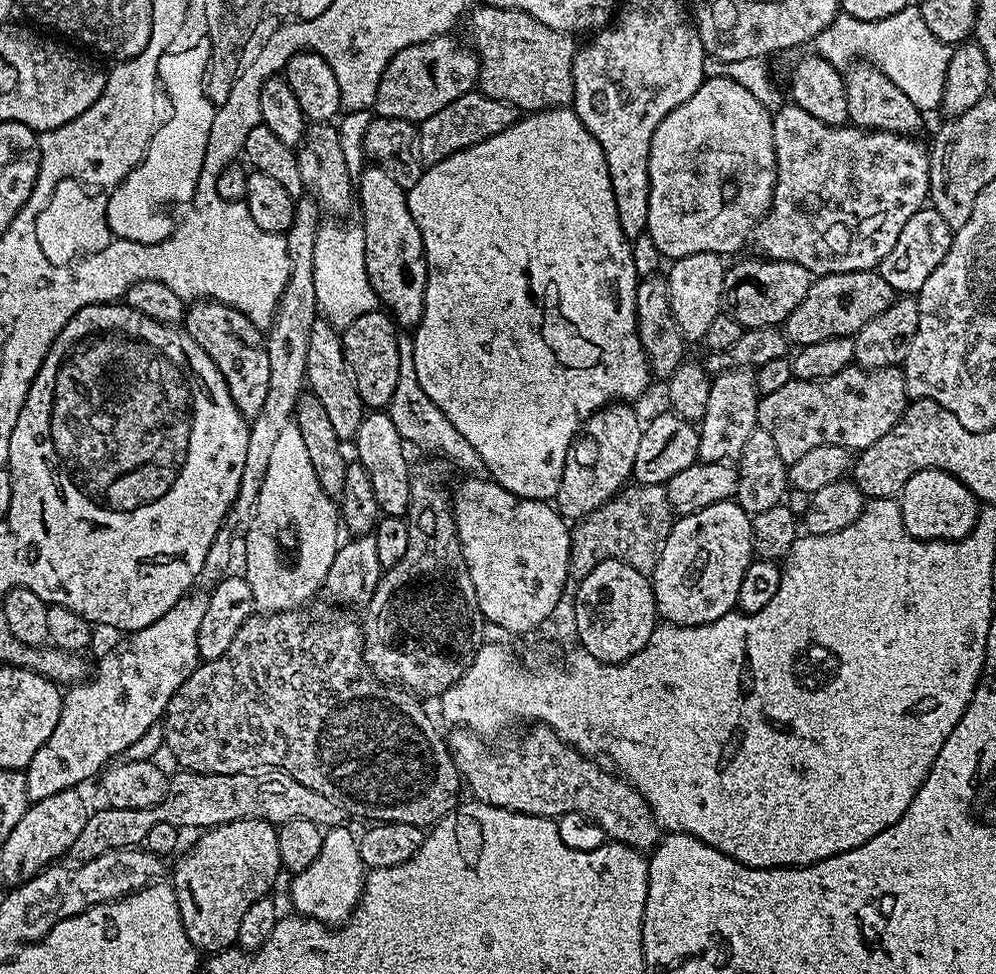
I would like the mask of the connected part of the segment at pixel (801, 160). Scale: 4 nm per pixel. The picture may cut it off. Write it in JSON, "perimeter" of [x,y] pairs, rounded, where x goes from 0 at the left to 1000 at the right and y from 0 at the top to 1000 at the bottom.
{"perimeter":[[[794,105],[778,112],[774,116],[776,127],[776,154],[779,159],[779,190],[776,192],[776,203],[772,209],[771,218],[764,224],[757,237],[757,248],[764,264],[772,267],[788,267],[801,269],[801,273],[809,273],[816,284],[829,281],[845,281],[846,279],[869,279],[879,276],[894,261],[898,248],[902,248],[902,240],[906,240],[906,232],[914,228],[914,220],[923,214],[929,213],[932,205],[932,158],[933,153],[928,152],[916,140],[903,140],[900,136],[878,136],[860,131],[858,129],[836,129],[829,125],[821,125],[817,117],[805,113],[805,109]]]}

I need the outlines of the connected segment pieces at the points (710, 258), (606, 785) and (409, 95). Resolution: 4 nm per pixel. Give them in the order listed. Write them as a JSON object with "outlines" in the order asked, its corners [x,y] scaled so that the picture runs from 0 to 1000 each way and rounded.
{"outlines":[[[[721,260],[692,261],[674,268],[675,276],[669,279],[671,297],[673,298],[673,318],[677,318],[677,331],[681,331],[681,339],[688,350],[706,350],[709,338],[715,334],[717,326],[725,319],[725,305],[727,302],[727,281],[729,278],[728,264]]],[[[542,741],[537,745],[531,746],[534,747],[526,756],[526,761],[523,762],[522,768],[506,768],[503,772],[497,772],[496,769],[490,768],[490,764],[485,755],[479,754],[473,749],[458,749],[455,756],[451,755],[449,757],[450,766],[453,771],[456,782],[458,783],[458,790],[462,792],[465,804],[468,806],[469,812],[470,809],[474,812],[473,816],[479,821],[483,821],[485,825],[491,825],[492,828],[500,828],[501,830],[507,830],[513,834],[523,834],[524,836],[532,836],[533,838],[549,838],[551,840],[563,840],[562,838],[570,838],[573,834],[579,834],[582,838],[587,838],[590,842],[595,842],[604,853],[607,854],[609,861],[611,863],[617,864],[619,867],[628,867],[634,871],[640,873],[655,873],[663,866],[665,861],[665,850],[664,847],[660,846],[657,836],[655,835],[654,830],[651,829],[649,819],[645,816],[644,813],[639,810],[636,805],[632,805],[630,801],[623,799],[617,792],[609,793],[604,785],[601,784],[601,779],[591,778],[587,773],[581,772],[579,768],[573,768],[569,762],[567,762],[565,756],[559,754],[558,748],[551,747],[549,742]]],[[[447,35],[400,51],[400,55],[392,60],[380,86],[377,118],[404,121],[421,128],[422,124],[432,121],[432,117],[440,117],[444,109],[452,109],[452,105],[464,101],[464,97],[475,93],[482,81],[482,62],[477,52],[466,50],[454,39]]]]}

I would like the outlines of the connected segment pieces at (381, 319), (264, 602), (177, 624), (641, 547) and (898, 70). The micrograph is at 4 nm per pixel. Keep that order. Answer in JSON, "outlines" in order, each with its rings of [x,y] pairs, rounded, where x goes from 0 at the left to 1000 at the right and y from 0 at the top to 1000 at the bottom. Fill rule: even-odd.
{"outlines":[[[[386,318],[363,322],[361,326],[351,332],[349,337],[344,338],[343,348],[347,372],[355,384],[359,405],[370,420],[389,420],[393,410],[396,409],[396,400],[400,394],[401,386],[399,342],[399,334]]],[[[290,437],[279,449],[279,456],[271,469],[269,493],[263,495],[261,516],[257,518],[255,531],[255,546],[261,551],[254,559],[253,555],[246,557],[243,564],[243,590],[252,598],[255,618],[262,625],[300,625],[301,616],[311,615],[317,604],[319,606],[319,602],[324,601],[325,588],[343,557],[343,535],[338,514],[325,508],[318,493],[315,478],[309,476],[303,441]],[[288,542],[293,542],[294,548],[301,550],[301,560],[297,563],[297,576],[290,583],[285,583],[276,550]]],[[[208,611],[185,612],[175,622],[171,622],[171,626],[167,626],[167,630],[159,634],[159,639],[151,639],[151,643],[121,656],[124,658],[121,659],[120,666],[110,670],[94,686],[91,697],[71,703],[63,711],[64,724],[58,737],[58,745],[54,745],[54,754],[46,758],[42,770],[38,770],[34,778],[30,778],[24,793],[29,822],[50,819],[50,815],[58,815],[67,809],[80,807],[83,801],[88,801],[91,797],[99,798],[113,781],[123,777],[128,768],[147,754],[149,747],[159,743],[179,704],[183,704],[183,700],[187,700],[203,680],[199,671],[199,643],[203,643],[208,621]]],[[[632,496],[573,543],[571,592],[581,598],[600,577],[609,575],[623,575],[646,591],[654,592],[676,537],[677,527],[668,498]]],[[[913,6],[902,14],[894,14],[894,18],[878,23],[840,14],[837,23],[819,37],[817,48],[818,56],[840,68],[851,68],[862,62],[878,67],[924,111],[925,116],[932,117],[935,111],[944,111],[956,49],[934,35],[930,23],[926,23],[923,7]]]]}

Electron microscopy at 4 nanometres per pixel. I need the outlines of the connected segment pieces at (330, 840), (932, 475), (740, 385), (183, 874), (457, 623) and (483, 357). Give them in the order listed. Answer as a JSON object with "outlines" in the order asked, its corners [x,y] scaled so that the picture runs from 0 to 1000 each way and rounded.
{"outlines":[[[[348,847],[330,850],[326,853],[322,876],[305,894],[296,896],[293,910],[291,912],[291,922],[294,932],[300,939],[306,940],[309,944],[318,945],[330,951],[341,951],[348,948],[352,944],[358,929],[361,925],[361,920],[365,915],[365,900],[367,892],[362,883],[362,878],[359,877],[358,859],[356,853],[349,851]]],[[[940,480],[916,488],[907,500],[902,516],[907,539],[923,554],[964,554],[976,546],[983,533],[984,515],[975,503],[953,485]]],[[[732,378],[722,383],[713,396],[713,413],[709,425],[701,433],[703,440],[703,472],[708,476],[725,476],[738,473],[749,458],[749,450],[761,438],[761,403],[759,384],[755,378]]],[[[236,842],[230,846],[220,846],[218,850],[210,850],[202,858],[205,859],[190,873],[189,879],[185,880],[181,888],[178,889],[177,896],[173,900],[171,899],[171,907],[175,915],[177,915],[181,946],[187,955],[187,963],[191,963],[191,967],[202,978],[216,979],[226,976],[237,969],[239,951],[243,951],[243,943],[247,939],[247,934],[251,934],[251,930],[255,930],[259,925],[266,923],[272,917],[269,915],[272,914],[273,907],[277,903],[277,898],[282,898],[281,878],[279,877],[279,850],[278,847],[267,844],[266,842]]],[[[434,470],[427,476],[413,482],[412,515],[410,516],[410,543],[412,561],[400,581],[389,584],[383,590],[380,602],[364,625],[365,678],[369,687],[388,702],[401,702],[423,717],[441,717],[456,700],[460,700],[468,688],[478,680],[480,667],[487,664],[488,638],[476,610],[476,598],[472,598],[472,585],[464,569],[464,561],[454,527],[455,514],[450,513],[450,483],[452,476],[446,470]]],[[[573,110],[545,111],[543,115],[523,118],[518,126],[504,133],[504,138],[496,138],[474,152],[452,158],[452,162],[427,171],[422,188],[412,194],[416,228],[422,230],[430,265],[426,321],[415,344],[420,392],[464,449],[479,460],[493,492],[518,509],[557,510],[558,499],[564,495],[567,463],[574,457],[576,446],[582,443],[584,433],[607,415],[639,413],[651,398],[651,369],[639,342],[637,302],[641,284],[637,277],[635,247],[620,228],[620,211],[616,211],[616,205],[608,158],[598,141],[588,133],[588,129],[584,129],[579,115]]]]}

